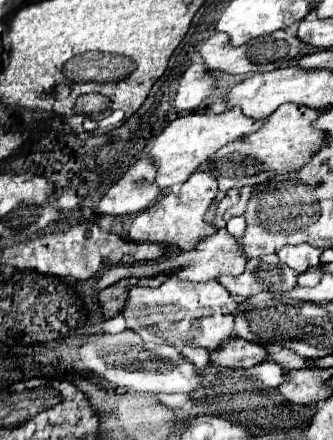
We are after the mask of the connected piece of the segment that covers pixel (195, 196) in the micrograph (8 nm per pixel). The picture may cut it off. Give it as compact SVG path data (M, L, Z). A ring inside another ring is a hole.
M195 172L183 186L179 194L165 194L161 196L151 208L135 216L131 228L129 228L129 238L133 242L157 242L157 244L169 244L169 246L179 246L181 250L193 250L197 244L215 234L217 228L207 224L205 214L217 196L217 180L207 174L207 172Z

